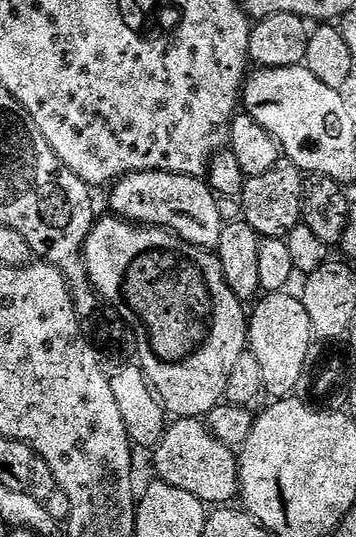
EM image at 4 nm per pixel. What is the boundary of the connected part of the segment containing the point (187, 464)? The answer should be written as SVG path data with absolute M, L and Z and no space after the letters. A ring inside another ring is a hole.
M178 417L167 426L166 432L158 446L153 448L154 467L158 470L157 478L163 483L172 485L176 489L184 489L184 493L192 493L207 505L230 505L239 498L240 484L238 482L239 456L231 448L224 446L212 434L211 428L198 417Z

